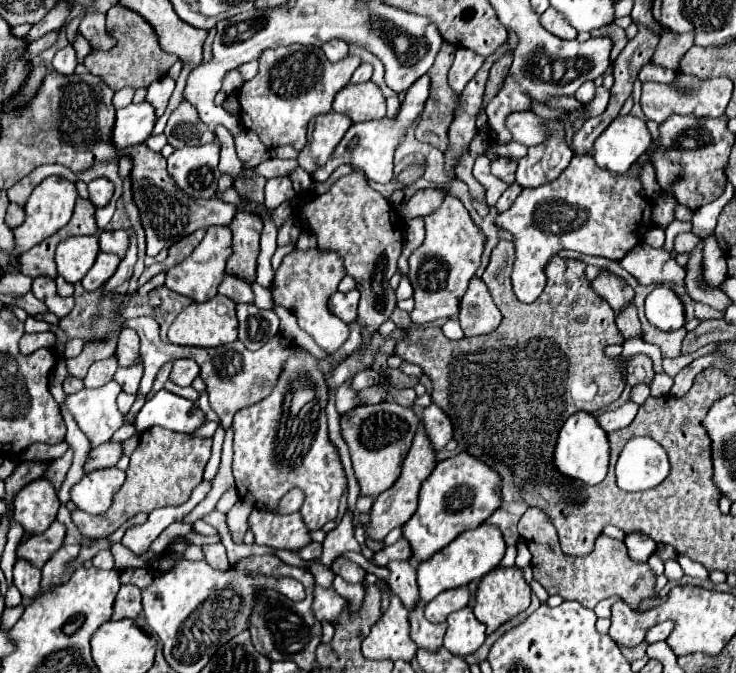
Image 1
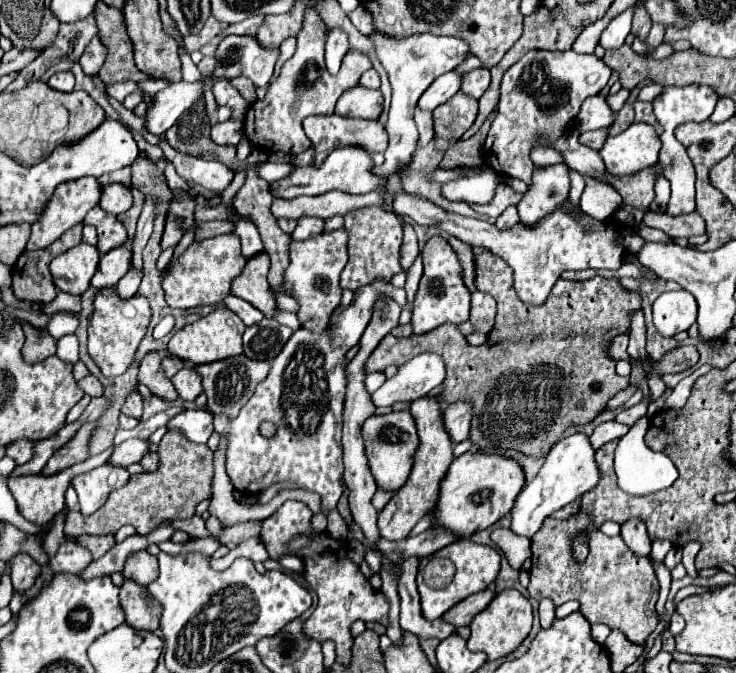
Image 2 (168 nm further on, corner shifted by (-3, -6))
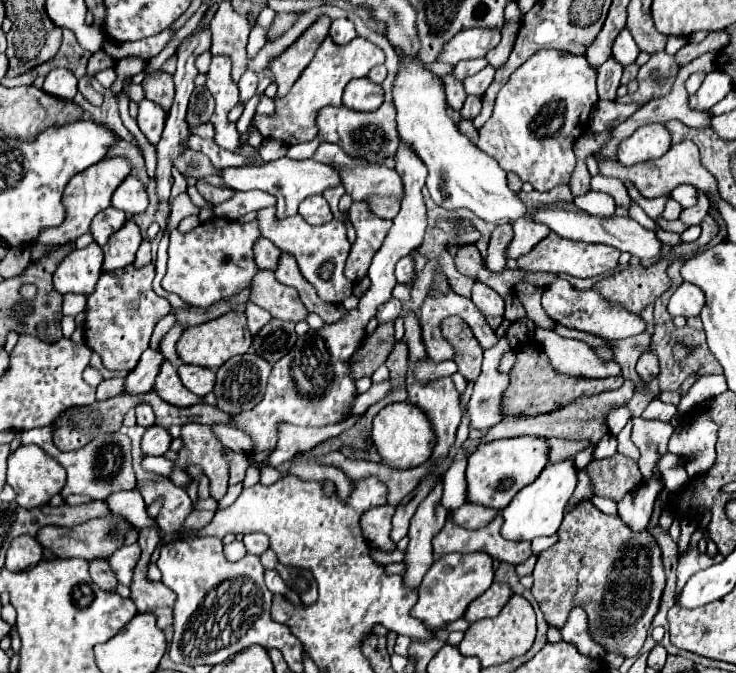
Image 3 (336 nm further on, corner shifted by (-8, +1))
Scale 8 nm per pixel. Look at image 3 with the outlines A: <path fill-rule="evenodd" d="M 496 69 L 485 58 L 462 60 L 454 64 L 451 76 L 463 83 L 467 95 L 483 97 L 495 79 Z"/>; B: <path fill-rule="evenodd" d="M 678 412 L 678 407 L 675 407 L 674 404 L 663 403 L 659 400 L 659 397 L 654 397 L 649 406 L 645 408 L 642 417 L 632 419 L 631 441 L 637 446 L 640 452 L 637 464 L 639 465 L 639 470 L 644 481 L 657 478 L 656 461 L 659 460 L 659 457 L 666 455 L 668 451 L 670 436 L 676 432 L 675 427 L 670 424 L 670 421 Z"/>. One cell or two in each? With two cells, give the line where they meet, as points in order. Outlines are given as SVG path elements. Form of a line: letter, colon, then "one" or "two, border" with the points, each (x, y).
A: two, border (487, 65), (474, 73), (462, 82)
B: two, border (641, 417), (661, 419), (669, 422)

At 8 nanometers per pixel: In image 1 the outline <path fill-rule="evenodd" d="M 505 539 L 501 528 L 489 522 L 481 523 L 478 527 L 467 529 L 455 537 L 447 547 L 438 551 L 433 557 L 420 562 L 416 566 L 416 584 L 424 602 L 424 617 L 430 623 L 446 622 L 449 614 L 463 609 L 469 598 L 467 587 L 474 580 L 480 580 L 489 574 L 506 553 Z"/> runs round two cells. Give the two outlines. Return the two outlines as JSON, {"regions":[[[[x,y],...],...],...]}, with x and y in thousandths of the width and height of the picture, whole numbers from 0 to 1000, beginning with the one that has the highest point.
{"regions":[[[[658,776],[649,783],[625,792],[607,813],[565,841],[565,868],[568,868],[573,895],[583,896],[601,878],[630,872],[640,863],[652,862],[671,842],[678,841],[678,835],[688,822],[686,817],[683,790],[668,777]]],[[[635,871],[601,878],[583,896],[576,897],[576,917],[584,926],[606,924],[610,912],[636,899],[639,887]]]]}

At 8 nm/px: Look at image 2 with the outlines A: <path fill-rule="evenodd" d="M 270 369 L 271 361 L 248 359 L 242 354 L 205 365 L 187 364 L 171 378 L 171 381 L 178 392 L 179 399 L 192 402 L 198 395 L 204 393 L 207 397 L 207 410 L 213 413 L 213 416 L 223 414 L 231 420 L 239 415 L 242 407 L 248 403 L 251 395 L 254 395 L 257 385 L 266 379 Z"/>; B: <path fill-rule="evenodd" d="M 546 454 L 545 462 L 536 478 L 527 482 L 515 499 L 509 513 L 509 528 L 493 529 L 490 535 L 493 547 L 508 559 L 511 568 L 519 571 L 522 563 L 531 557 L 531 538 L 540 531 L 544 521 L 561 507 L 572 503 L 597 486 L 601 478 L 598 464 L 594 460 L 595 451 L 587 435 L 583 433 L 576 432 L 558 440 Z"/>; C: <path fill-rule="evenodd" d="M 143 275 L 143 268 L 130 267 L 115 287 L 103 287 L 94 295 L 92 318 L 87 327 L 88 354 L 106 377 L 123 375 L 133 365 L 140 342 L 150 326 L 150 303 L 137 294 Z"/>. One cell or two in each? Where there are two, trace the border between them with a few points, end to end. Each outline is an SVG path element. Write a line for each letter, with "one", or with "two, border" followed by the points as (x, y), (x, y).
A: two, border (193, 366), (200, 375), (203, 392)
B: two, border (509, 527), (514, 534), (526, 536), (530, 540)
C: two, border (115, 287), (117, 294), (122, 298), (129, 297), (134, 293), (136, 294)

